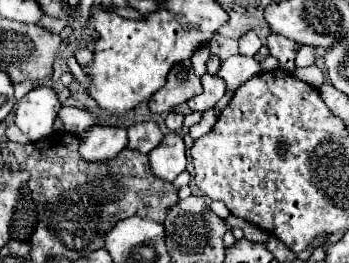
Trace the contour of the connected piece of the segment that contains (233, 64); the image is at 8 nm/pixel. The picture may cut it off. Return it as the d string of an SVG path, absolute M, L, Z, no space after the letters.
M231 56L225 62L221 62L221 68L217 74L227 82L227 90L237 90L241 84L261 74L261 68L255 58Z

